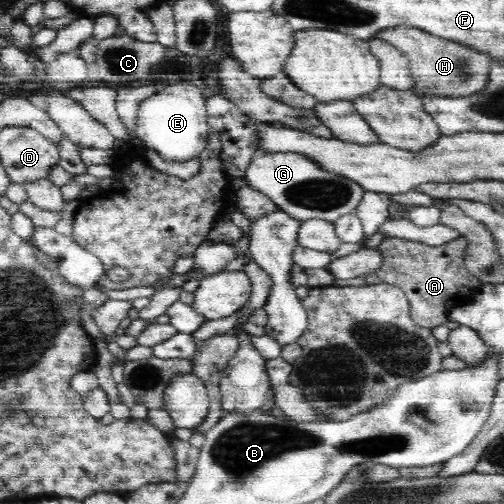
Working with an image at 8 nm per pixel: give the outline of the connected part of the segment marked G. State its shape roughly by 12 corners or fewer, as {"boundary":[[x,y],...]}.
{"boundary":[[258,150],[245,184],[300,222],[333,223],[365,190],[315,159]]}

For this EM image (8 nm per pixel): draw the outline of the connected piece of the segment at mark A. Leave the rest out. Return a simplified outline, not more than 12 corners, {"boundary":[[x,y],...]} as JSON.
{"boundary":[[385,237],[382,268],[334,282],[385,283],[408,298],[412,320],[432,329],[484,284],[465,266],[468,241],[430,246]]}

